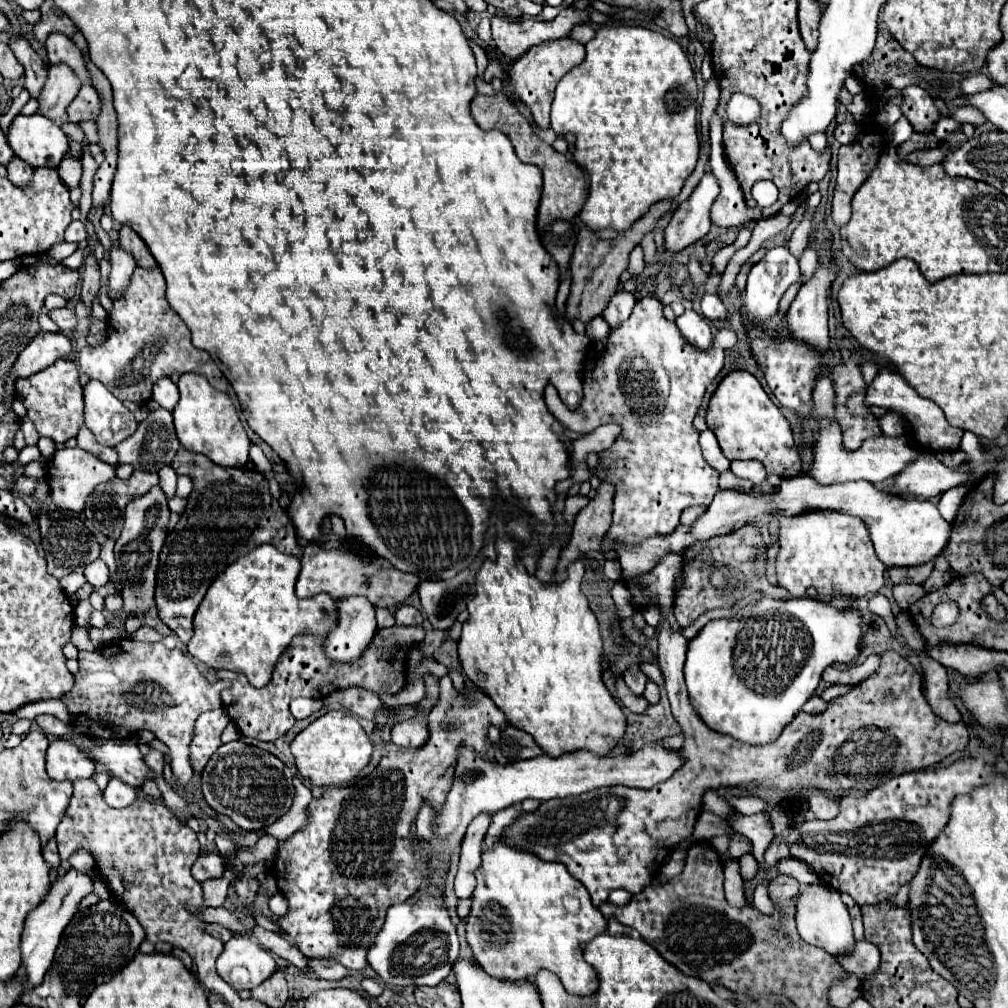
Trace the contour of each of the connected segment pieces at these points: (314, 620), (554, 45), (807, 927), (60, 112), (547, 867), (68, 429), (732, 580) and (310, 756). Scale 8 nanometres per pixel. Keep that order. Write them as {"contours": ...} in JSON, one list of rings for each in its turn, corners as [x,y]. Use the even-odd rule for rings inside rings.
{"contours":[[[[271,544],[257,546],[251,554],[233,562],[207,590],[207,598],[203,598],[197,614],[195,614],[195,634],[187,644],[187,652],[213,670],[231,670],[241,672],[255,688],[263,688],[271,680],[271,672],[275,668],[277,658],[289,646],[289,642],[299,634],[313,636],[329,636],[329,632],[337,626],[339,610],[329,594],[317,594],[313,598],[299,600],[295,596],[295,580],[301,572],[301,560],[291,554],[279,552]]],[[[571,38],[549,40],[537,46],[531,46],[521,58],[513,60],[507,66],[507,78],[503,80],[503,92],[513,96],[515,102],[521,102],[531,110],[533,122],[539,128],[549,128],[549,106],[553,100],[553,92],[557,82],[585,58],[585,46]]],[[[811,884],[799,896],[795,918],[797,918],[799,936],[805,942],[823,948],[831,956],[845,956],[845,954],[853,952],[855,938],[853,938],[853,932],[851,932],[851,918],[849,918],[845,904],[841,902],[837,890],[831,890],[825,884]]],[[[49,66],[47,78],[41,88],[41,94],[37,98],[39,102],[39,114],[45,118],[51,118],[55,122],[67,120],[67,106],[79,92],[79,78],[71,74],[69,66]]],[[[501,836],[493,842],[491,848],[483,850],[483,862],[475,874],[477,888],[473,892],[473,906],[467,918],[467,942],[473,950],[473,958],[491,976],[531,980],[541,968],[547,968],[559,976],[561,984],[569,994],[587,996],[597,990],[597,974],[593,966],[583,960],[583,948],[591,938],[595,938],[595,934],[607,928],[607,920],[599,912],[599,908],[591,904],[585,886],[571,878],[563,864],[543,862],[539,856],[535,858],[533,852],[509,846],[509,842]]],[[[57,360],[31,378],[19,378],[15,384],[15,398],[25,404],[27,418],[35,424],[39,436],[47,436],[57,444],[73,438],[83,424],[83,390],[79,384],[79,370],[71,360]]],[[[745,524],[737,532],[727,536],[713,536],[709,540],[697,540],[683,552],[683,572],[681,588],[675,594],[675,618],[681,628],[691,626],[701,614],[715,608],[731,608],[737,600],[749,596],[755,590],[765,592],[769,582],[753,580],[751,576],[751,554],[755,546],[761,546],[761,534],[755,526]],[[743,560],[743,562],[739,562]]],[[[331,710],[319,716],[291,742],[291,752],[299,774],[315,786],[339,786],[353,780],[369,764],[373,750],[375,746],[357,718],[345,714],[343,710]]]]}

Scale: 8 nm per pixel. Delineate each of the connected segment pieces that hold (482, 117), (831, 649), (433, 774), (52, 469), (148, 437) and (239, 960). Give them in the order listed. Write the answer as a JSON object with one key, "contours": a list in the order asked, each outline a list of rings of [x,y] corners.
{"contours":[[[[479,94],[479,96],[475,96],[471,100],[471,116],[483,130],[497,128],[497,130],[505,132],[507,138],[511,140],[513,148],[515,148],[515,154],[521,158],[521,162],[535,164],[535,166],[541,168],[541,172],[543,172],[543,194],[541,194],[539,212],[537,212],[537,234],[539,234],[543,248],[557,262],[561,274],[565,274],[569,270],[569,260],[571,260],[571,254],[573,254],[573,248],[575,248],[575,242],[577,242],[577,232],[579,232],[579,228],[575,224],[575,216],[579,214],[579,210],[583,208],[583,204],[587,200],[583,170],[573,160],[567,160],[553,146],[543,142],[537,134],[533,134],[533,126],[529,124],[529,120],[523,118],[521,112],[517,110],[517,106],[501,94],[495,94],[495,96],[481,96]]],[[[807,596],[783,602],[773,598],[749,602],[743,606],[741,618],[711,620],[689,640],[685,682],[691,706],[699,718],[719,734],[729,734],[745,744],[771,744],[813,696],[823,670],[837,660],[841,664],[851,662],[859,654],[859,644],[861,614],[857,610],[837,610]]],[[[443,676],[439,680],[439,686],[439,700],[427,716],[431,732],[427,746],[415,750],[413,754],[391,752],[381,758],[379,766],[357,784],[345,788],[327,788],[321,798],[313,798],[309,802],[307,824],[301,830],[293,832],[287,840],[279,842],[269,872],[275,878],[279,892],[289,902],[289,910],[277,920],[277,924],[287,934],[289,942],[293,942],[307,958],[333,958],[355,972],[367,968],[365,950],[379,934],[387,908],[397,902],[405,902],[425,882],[423,854],[419,854],[419,844],[415,842],[415,814],[419,812],[423,798],[439,806],[451,788],[451,774],[459,750],[471,748],[485,752],[489,728],[507,728],[505,714],[483,690],[465,686],[463,692],[459,692],[455,690],[449,676]]],[[[61,448],[53,454],[53,458],[47,464],[47,482],[51,488],[51,500],[55,506],[63,508],[63,510],[73,510],[73,512],[81,512],[85,508],[85,502],[91,494],[91,490],[95,490],[95,486],[109,482],[111,478],[115,478],[115,468],[105,464],[103,460],[95,458],[93,454],[87,454],[85,450],[79,448]]],[[[163,408],[149,412],[149,416],[139,424],[137,432],[127,438],[127,442],[121,442],[115,450],[119,464],[131,464],[135,470],[151,466],[151,472],[157,472],[161,466],[171,464],[175,452],[179,450],[171,412]]],[[[233,936],[217,958],[219,976],[235,990],[255,988],[277,972],[273,956],[257,942]]]]}

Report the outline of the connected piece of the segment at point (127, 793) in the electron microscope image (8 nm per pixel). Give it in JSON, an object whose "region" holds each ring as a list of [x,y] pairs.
{"region":[[[111,778],[105,792],[103,792],[103,796],[105,796],[105,802],[109,806],[125,808],[125,806],[131,806],[135,802],[137,790],[133,786],[129,786],[129,784],[117,780],[117,778]]]}

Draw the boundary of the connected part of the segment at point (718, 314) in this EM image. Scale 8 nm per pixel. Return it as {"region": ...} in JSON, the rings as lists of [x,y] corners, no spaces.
{"region":[[[705,294],[701,298],[701,312],[707,318],[711,318],[711,320],[715,320],[715,318],[723,320],[723,318],[727,318],[727,308],[723,306],[723,302],[719,300],[717,294]]]}

